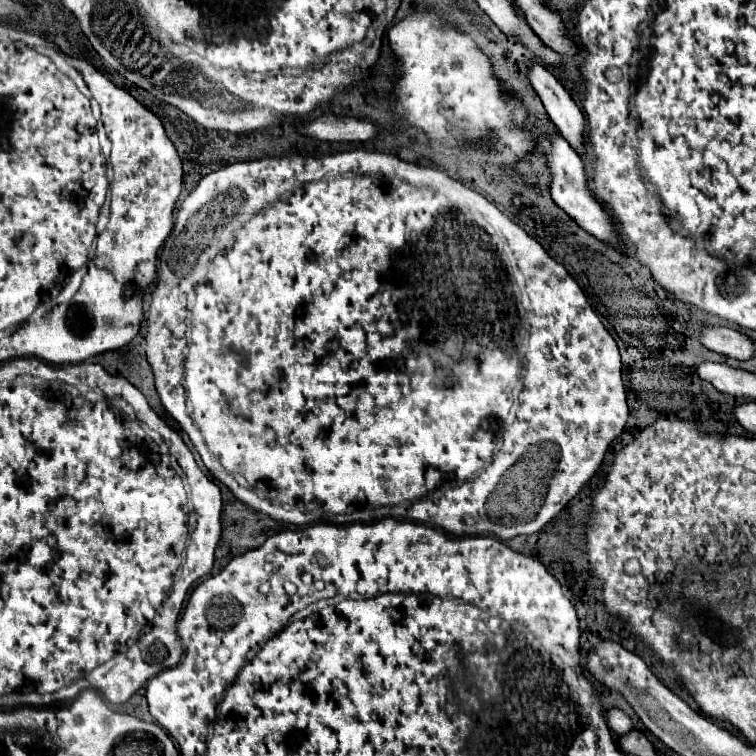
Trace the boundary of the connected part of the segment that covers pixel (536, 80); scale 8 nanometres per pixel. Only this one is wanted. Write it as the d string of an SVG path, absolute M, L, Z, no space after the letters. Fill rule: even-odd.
M534 62L528 72L530 84L538 92L550 120L556 124L560 134L568 140L568 144L576 150L580 158L584 158L584 114L572 100L572 96L564 90L564 86L556 80L556 76L542 64Z

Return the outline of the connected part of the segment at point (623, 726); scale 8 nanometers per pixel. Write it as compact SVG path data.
M608 714L608 724L618 736L624 736L634 728L632 720L626 714Z

